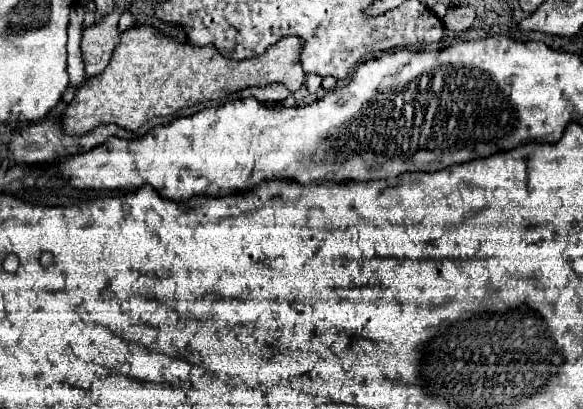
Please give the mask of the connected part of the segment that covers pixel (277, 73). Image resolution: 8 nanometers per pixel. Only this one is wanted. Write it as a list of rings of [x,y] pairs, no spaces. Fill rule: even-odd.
[[[153,26],[129,28],[121,34],[121,44],[115,46],[109,66],[99,76],[85,80],[75,92],[75,98],[63,116],[63,128],[67,134],[85,134],[101,124],[117,124],[125,130],[137,130],[145,120],[175,114],[197,102],[219,100],[247,86],[279,82],[291,92],[297,92],[305,84],[305,72],[299,60],[303,44],[303,38],[287,36],[269,46],[261,56],[231,60],[213,44],[191,46],[187,40],[167,36]]]

